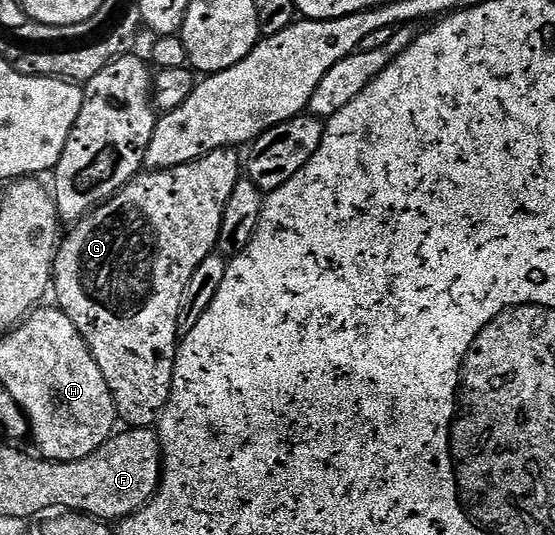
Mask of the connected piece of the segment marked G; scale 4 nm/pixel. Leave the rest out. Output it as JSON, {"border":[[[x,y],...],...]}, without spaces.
{"border":[[[234,148],[218,149],[207,153],[204,157],[198,157],[196,161],[190,161],[184,165],[178,165],[169,169],[156,169],[154,171],[140,172],[123,189],[114,193],[104,205],[98,205],[91,213],[88,213],[82,221],[74,222],[71,234],[64,236],[59,242],[55,254],[55,272],[53,274],[53,297],[57,300],[58,308],[63,310],[69,320],[77,327],[79,334],[83,336],[84,343],[89,347],[97,367],[101,367],[101,375],[105,375],[106,385],[114,399],[115,411],[118,420],[128,428],[152,428],[159,419],[164,407],[171,397],[172,379],[175,374],[175,354],[181,340],[179,333],[179,308],[183,305],[183,296],[187,293],[187,284],[195,277],[199,264],[210,255],[219,243],[221,231],[221,219],[225,211],[225,203],[229,203],[229,195],[233,195],[233,187],[241,180],[241,157]]]}

